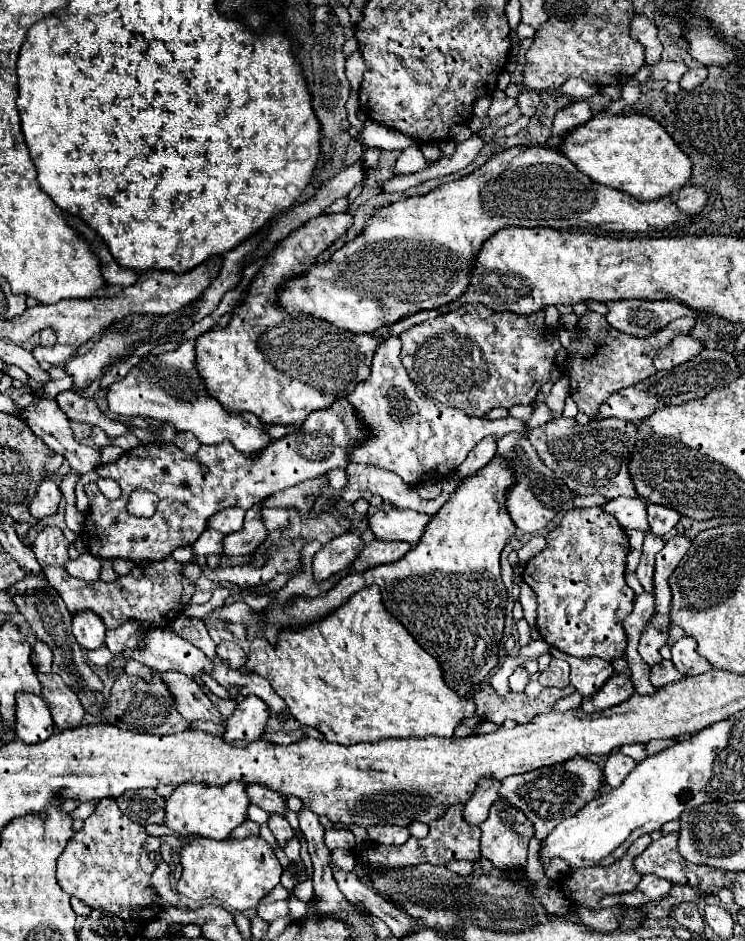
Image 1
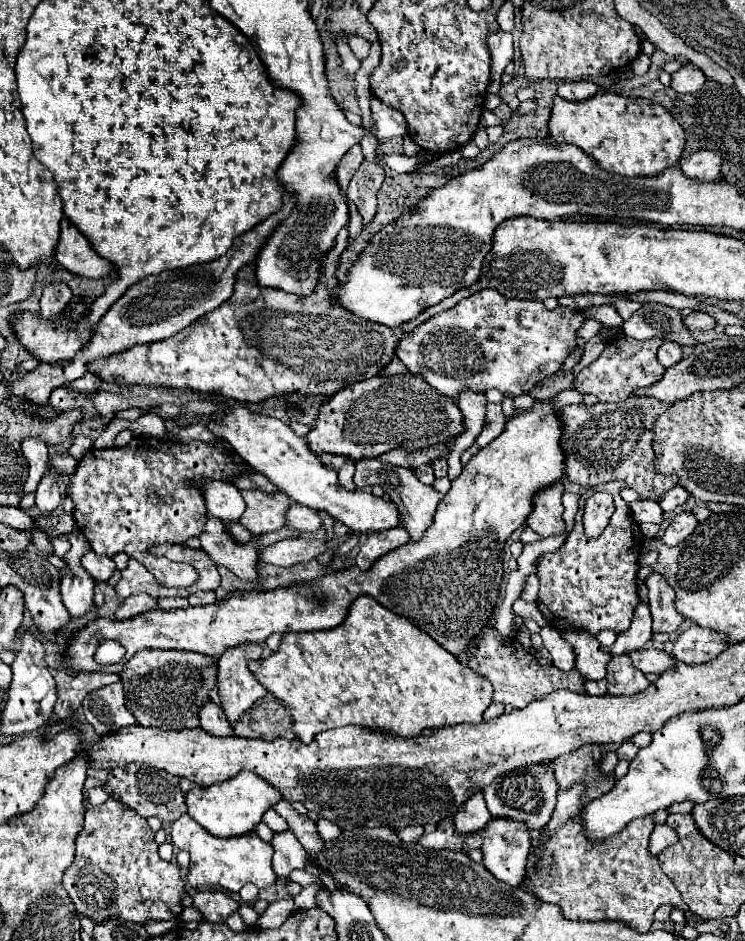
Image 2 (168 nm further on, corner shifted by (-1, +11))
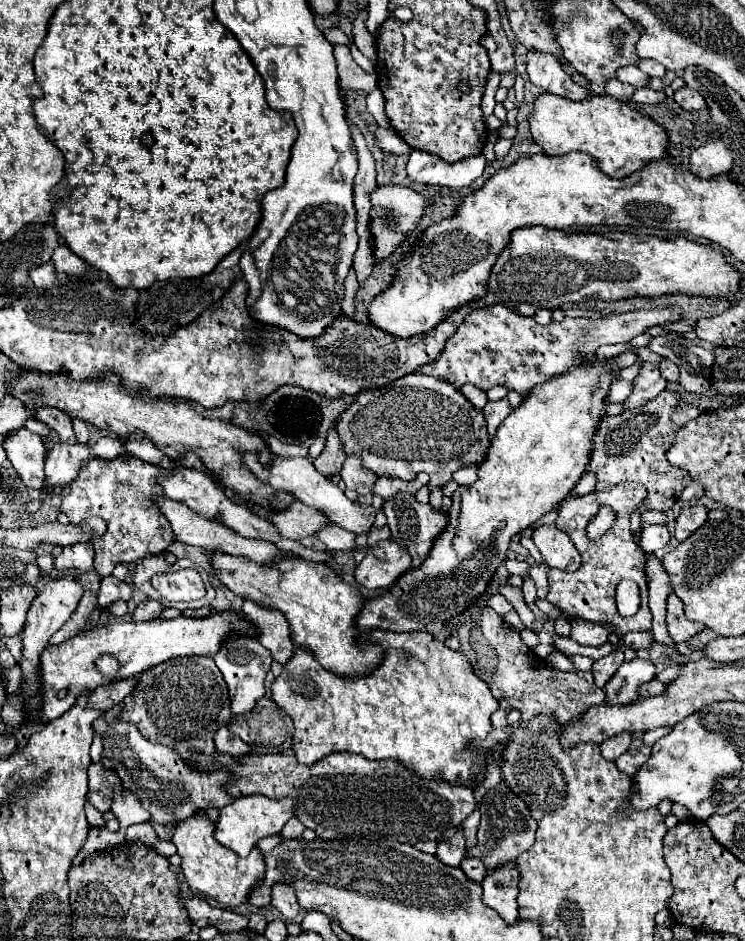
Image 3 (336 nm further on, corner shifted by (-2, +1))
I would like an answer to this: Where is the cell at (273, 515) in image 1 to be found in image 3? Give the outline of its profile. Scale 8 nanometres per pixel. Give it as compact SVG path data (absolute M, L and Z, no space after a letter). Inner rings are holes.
M333 524L331 528L323 528L323 532L319 532L319 540L325 542L327 550L331 550L331 552L335 552L335 550L355 550L355 534L339 528L337 524Z

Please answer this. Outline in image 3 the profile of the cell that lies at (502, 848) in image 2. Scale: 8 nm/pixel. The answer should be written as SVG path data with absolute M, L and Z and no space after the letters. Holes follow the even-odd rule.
M515 862L507 864L507 868L499 868L499 872L489 872L483 882L483 902L507 924L515 924L517 920L517 882Z

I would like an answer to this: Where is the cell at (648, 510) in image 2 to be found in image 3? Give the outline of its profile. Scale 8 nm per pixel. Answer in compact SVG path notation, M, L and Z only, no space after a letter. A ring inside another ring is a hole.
M645 526L641 531L639 546L645 552L657 552L665 548L671 540L671 534L665 526Z

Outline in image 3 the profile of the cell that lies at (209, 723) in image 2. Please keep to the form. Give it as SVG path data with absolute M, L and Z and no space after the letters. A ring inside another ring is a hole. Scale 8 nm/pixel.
M219 728L219 732L215 734L215 748L219 754L227 754L233 758L243 758L253 752L249 744L245 744L239 736L231 734L227 728Z

